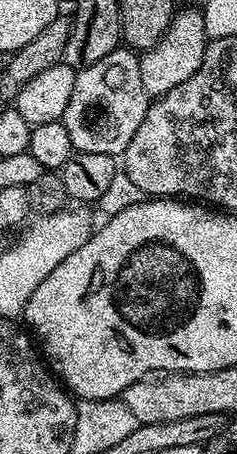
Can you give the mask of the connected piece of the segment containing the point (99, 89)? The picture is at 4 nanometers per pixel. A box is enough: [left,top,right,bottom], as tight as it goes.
[60,49,151,157]

